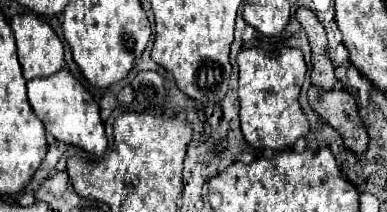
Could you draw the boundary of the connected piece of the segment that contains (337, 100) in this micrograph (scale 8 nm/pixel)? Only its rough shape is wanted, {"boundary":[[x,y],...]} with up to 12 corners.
{"boundary":[[310,86],[308,102],[342,136],[366,152],[368,134],[352,94]]}

